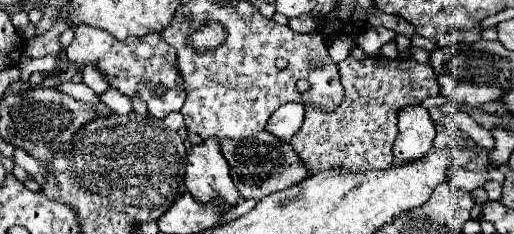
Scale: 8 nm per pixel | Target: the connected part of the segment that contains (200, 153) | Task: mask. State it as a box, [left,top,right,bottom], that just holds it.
[185,138,239,206]

